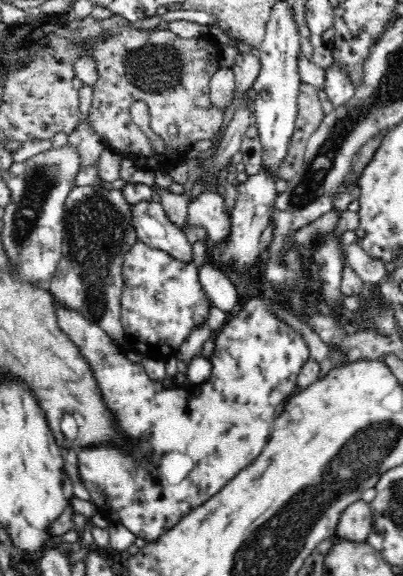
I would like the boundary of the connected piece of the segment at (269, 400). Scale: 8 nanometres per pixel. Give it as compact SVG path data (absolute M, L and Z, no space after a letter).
M264 295L250 298L213 337L215 350L209 356L212 362L209 379L201 384L185 382L183 386L166 388L163 382L149 378L141 362L129 361L101 327L89 323L81 313L57 304L56 313L61 330L77 345L83 358L90 364L102 399L117 415L123 435L131 443L131 450L101 444L99 448L77 451L82 484L95 501L96 512L105 520L123 524L136 538L155 540L194 508L213 498L237 473L259 458L272 431L275 408L285 404L299 390L299 372L310 359L309 347L303 335L279 318L273 308L275 305L280 304Z

